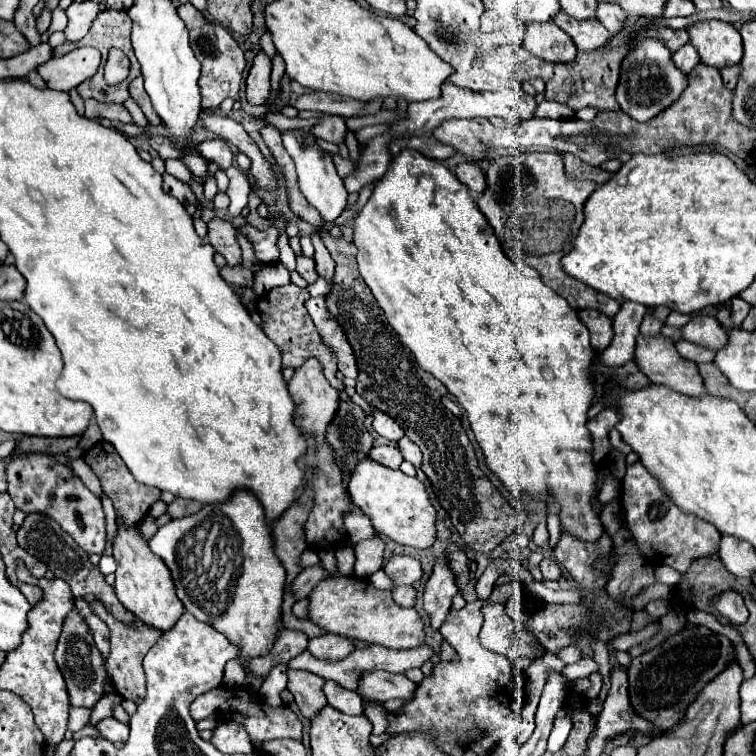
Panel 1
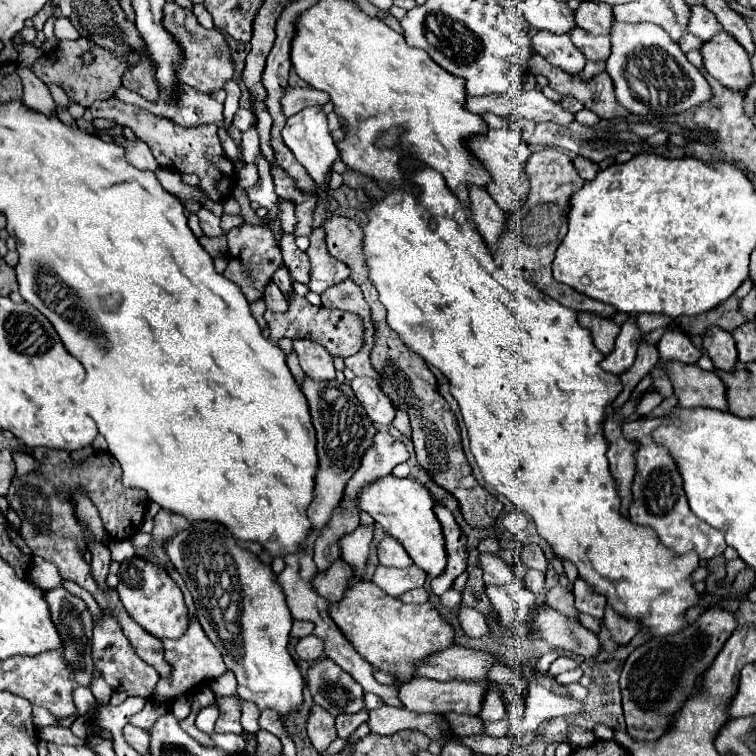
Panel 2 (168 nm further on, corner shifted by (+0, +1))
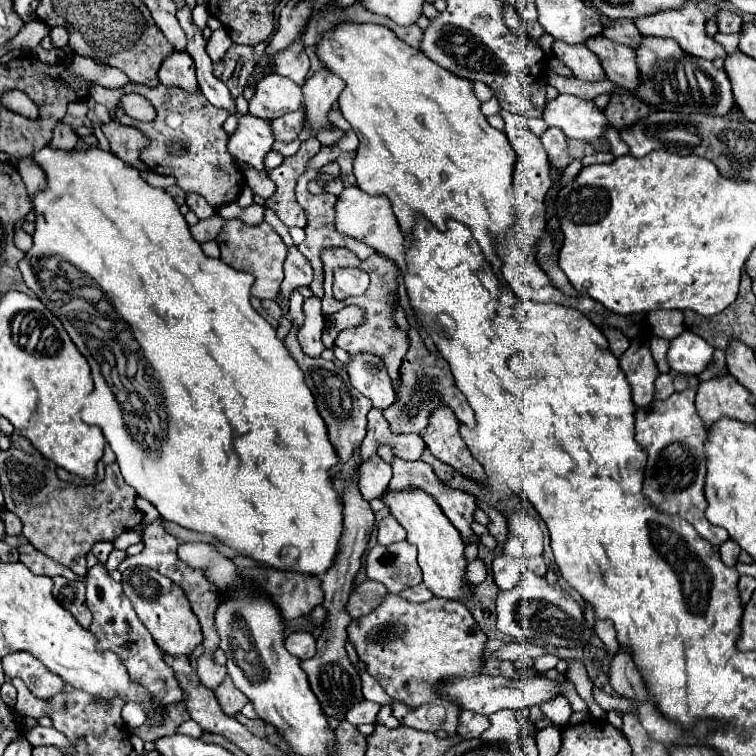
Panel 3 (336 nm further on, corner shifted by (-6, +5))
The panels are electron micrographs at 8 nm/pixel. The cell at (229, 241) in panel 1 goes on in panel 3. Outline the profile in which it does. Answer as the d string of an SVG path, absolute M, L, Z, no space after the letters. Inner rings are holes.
M187 194L187 206L189 206L189 210L193 210L195 214L197 214L197 218L201 218L201 220L205 220L205 218L211 218L213 214L215 214L215 208L211 208L205 200L203 200L203 196L199 196L199 194Z

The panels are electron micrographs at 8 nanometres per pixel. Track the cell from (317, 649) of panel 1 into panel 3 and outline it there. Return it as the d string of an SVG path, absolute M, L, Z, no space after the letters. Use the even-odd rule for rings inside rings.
M293 632L285 638L285 648L299 660L307 660L315 656L315 638L309 632Z

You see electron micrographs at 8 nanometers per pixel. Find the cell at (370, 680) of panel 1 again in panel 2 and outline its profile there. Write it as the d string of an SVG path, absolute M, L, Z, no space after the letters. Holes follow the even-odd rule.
M415 676L409 682L399 684L397 698L407 710L413 712L443 714L447 710L453 710L459 714L477 716L481 712L483 690L485 688L475 682L439 682Z

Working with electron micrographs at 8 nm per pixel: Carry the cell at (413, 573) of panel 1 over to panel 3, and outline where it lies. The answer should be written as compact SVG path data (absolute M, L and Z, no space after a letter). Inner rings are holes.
M385 516L379 524L379 544L393 544L393 542L401 542L405 540L405 528L395 520L395 516Z

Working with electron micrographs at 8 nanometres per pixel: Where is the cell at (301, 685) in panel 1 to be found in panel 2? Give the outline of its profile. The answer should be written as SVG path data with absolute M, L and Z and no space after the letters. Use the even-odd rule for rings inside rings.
M313 704L305 728L307 728L307 734L311 738L311 744L319 752L323 752L337 738L337 734L335 734L335 718L317 704Z

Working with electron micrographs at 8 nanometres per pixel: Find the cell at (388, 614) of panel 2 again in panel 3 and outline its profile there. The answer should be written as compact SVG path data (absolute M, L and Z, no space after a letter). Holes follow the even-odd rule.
M389 594L371 614L351 620L347 634L359 658L365 662L367 672L393 700L411 708L429 704L433 698L453 702L439 692L439 684L449 678L479 676L485 668L487 636L461 602L431 598L415 604L397 594Z

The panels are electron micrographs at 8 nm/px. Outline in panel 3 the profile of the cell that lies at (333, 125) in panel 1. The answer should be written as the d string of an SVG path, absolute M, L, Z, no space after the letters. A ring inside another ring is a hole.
M339 24L321 38L317 54L325 68L345 80L339 108L361 140L353 164L357 188L371 196L385 196L407 238L411 238L419 214L439 230L445 230L445 220L455 218L473 232L483 256L499 272L501 258L495 246L515 234L515 198L511 188L515 152L507 136L489 126L481 114L481 102L473 92L473 82L453 76L381 24Z

